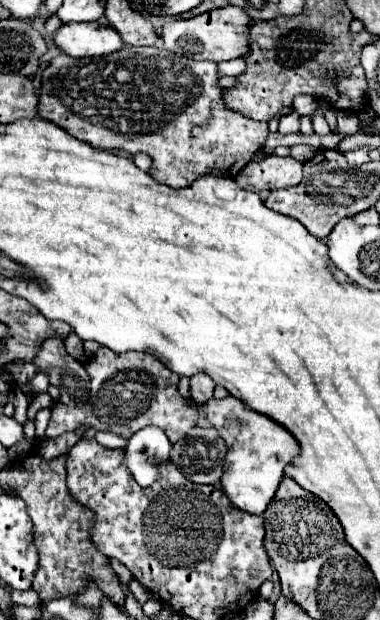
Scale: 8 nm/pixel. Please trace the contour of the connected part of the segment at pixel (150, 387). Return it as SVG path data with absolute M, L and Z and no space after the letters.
M99 348L85 364L91 378L91 398L83 408L71 408L57 402L51 408L47 436L55 438L63 432L75 430L83 424L95 430L113 432L131 438L137 430L153 424L159 426L171 444L179 442L193 426L197 426L199 406L177 392L179 376L167 370L155 356L145 352L115 354L109 348Z

